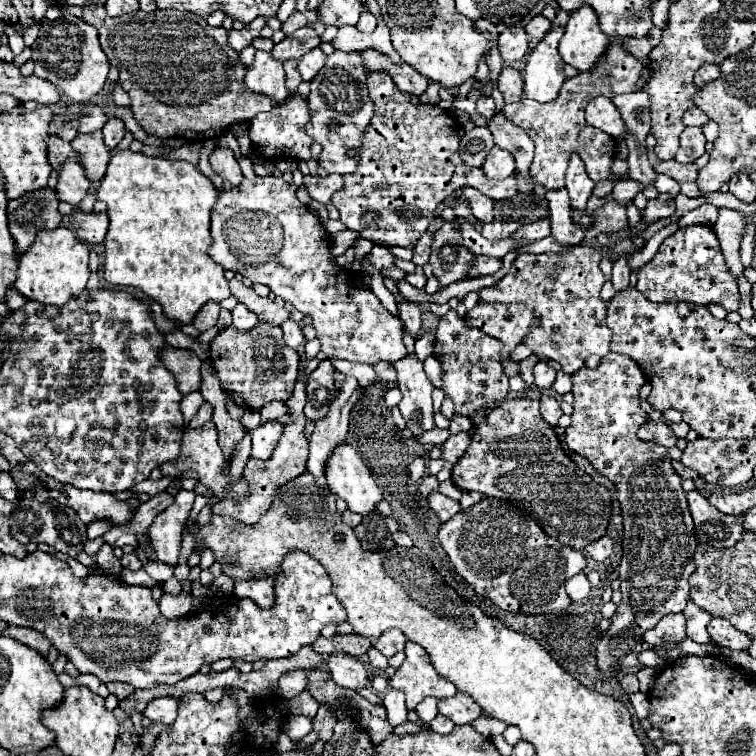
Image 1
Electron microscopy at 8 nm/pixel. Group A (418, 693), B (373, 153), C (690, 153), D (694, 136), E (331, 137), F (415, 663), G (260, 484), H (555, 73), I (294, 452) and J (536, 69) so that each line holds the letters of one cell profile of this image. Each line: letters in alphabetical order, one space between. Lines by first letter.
A F
B
C D
E
G I
H J

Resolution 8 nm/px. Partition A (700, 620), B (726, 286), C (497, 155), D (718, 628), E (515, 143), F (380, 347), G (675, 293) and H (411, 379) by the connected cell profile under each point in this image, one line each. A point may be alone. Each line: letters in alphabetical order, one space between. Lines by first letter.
A
B G
C
D
E
F
H

